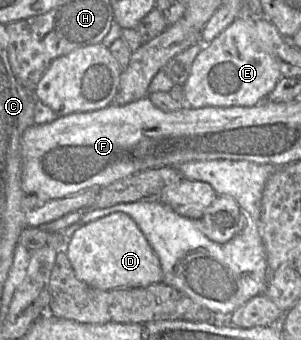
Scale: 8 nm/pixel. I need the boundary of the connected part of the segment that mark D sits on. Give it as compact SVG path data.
M123 212L83 225L67 241L64 249L77 278L96 289L145 287L163 280L158 256L134 220Z

